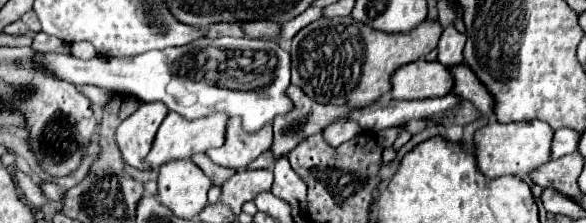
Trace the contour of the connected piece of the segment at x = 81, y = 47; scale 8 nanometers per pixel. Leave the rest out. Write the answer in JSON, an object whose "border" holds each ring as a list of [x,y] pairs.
{"border":[[[83,41],[72,44],[72,55],[77,58],[89,60],[96,56],[96,52],[94,51],[94,47],[91,43]]]}

